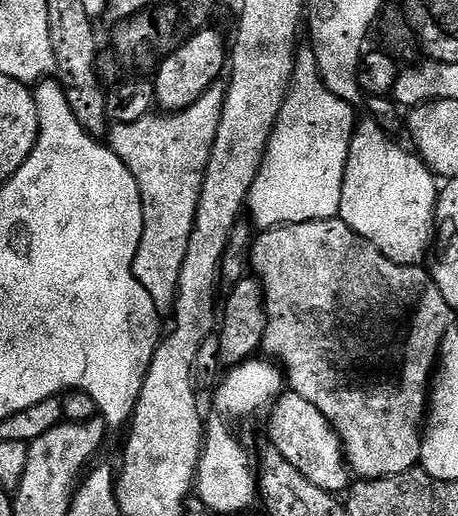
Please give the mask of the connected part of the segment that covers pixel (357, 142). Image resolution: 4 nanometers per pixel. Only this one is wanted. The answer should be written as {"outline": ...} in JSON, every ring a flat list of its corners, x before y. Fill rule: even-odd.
{"outline":[[365,118,354,127,338,217,357,235,375,244,389,260,418,266,426,261,431,250,439,184,416,153,393,142,372,118]]}

